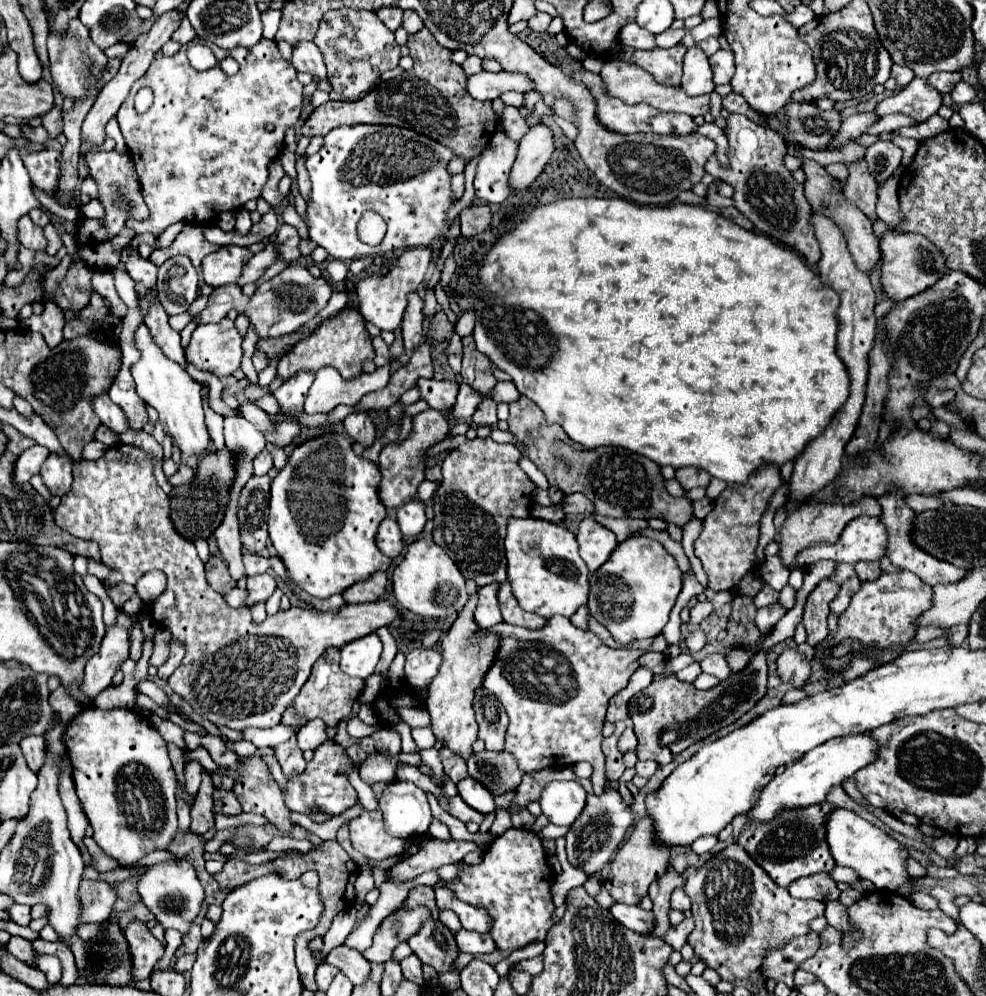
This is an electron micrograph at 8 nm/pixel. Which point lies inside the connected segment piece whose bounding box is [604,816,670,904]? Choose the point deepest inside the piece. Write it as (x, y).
(639, 862)

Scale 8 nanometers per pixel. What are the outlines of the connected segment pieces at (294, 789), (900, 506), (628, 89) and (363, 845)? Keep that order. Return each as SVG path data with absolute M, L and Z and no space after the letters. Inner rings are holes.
M326 740L322 746L314 750L314 758L306 764L306 770L298 774L296 778L286 780L286 790L284 790L284 802L288 802L288 808L292 812L302 812L308 814L314 808L320 808L332 816L342 814L344 810L352 808L358 800L356 790L348 782L348 772L354 770L356 764L346 754L346 748L336 746L334 740Z
M892 492L892 494L886 494L880 498L880 504L882 504L882 516L880 520L886 524L888 528L888 558L892 560L892 564L900 570L910 570L914 572L918 578L922 578L924 584L928 586L936 586L936 584L952 584L952 582L958 582L960 578L966 576L966 570L960 570L956 568L954 564L948 564L948 562L942 562L942 560L936 560L932 558L928 552L920 550L914 542L912 542L912 520L914 520L914 514L910 508L904 506L904 496L902 492Z
M610 60L610 62L606 62L604 68L600 70L600 76L604 80L604 90L610 96L620 98L622 102L628 102L628 104L648 102L656 110L662 110L662 112L684 112L684 114L688 114L692 118L704 116L710 110L710 106L708 106L710 96L694 96L694 98L690 98L688 94L684 94L682 88L664 86L664 84L656 82L646 70L640 70L640 66L632 66L628 62L624 62L624 60Z
M364 810L360 816L348 822L348 830L352 846L370 860L386 860L396 854L402 854L406 848L406 840L392 838L384 830L380 810Z

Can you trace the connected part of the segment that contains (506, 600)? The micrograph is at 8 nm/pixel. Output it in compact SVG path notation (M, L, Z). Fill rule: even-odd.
M504 582L500 586L500 592L498 592L498 600L500 600L500 610L502 610L502 618L504 622L508 624L516 624L516 626L524 626L524 628L542 628L548 620L542 618L542 616L536 616L532 612L526 612L520 608L520 604L516 602L512 590L510 590L510 584Z

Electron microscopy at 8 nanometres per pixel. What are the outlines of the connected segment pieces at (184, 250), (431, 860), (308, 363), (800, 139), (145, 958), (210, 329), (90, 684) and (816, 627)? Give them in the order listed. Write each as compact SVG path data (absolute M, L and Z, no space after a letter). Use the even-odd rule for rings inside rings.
M186 224L186 226L184 226L184 230L176 236L176 240L174 240L168 248L152 252L150 260L152 260L152 264L160 266L160 264L162 264L162 262L166 262L168 258L182 254L182 256L188 256L188 258L194 262L194 266L198 268L198 266L200 266L200 262L202 262L202 258L204 258L206 254L214 252L214 250L216 250L216 246L214 246L214 244L210 244L210 242L204 238L202 226Z
M428 838L428 842L410 858L402 860L400 864L390 868L390 880L392 882L406 882L422 872L436 870L444 864L456 864L462 862L462 858L470 852L476 850L478 846L474 842L458 842L458 840L438 840L438 838Z
M342 308L340 314L334 318L328 318L320 328L308 336L306 340L300 340L278 364L278 376L284 380L294 376L298 370L312 370L316 372L318 368L324 366L334 366L346 380L356 378L362 374L362 364L366 360L374 360L374 348L372 348L372 336L368 334L364 326L364 318L356 308Z
M790 102L784 112L788 138L810 150L826 150L840 128L838 110L822 112L814 102Z
M134 920L124 928L130 944L130 954L134 958L134 980L144 980L150 976L154 964L164 954L164 946L150 934L144 922Z
M222 318L216 324L200 324L186 348L186 360L198 370L230 376L240 368L242 338L232 320Z
M118 610L116 622L106 628L106 636L102 640L102 648L96 656L92 656L84 670L84 682L80 690L86 696L96 698L102 690L106 690L114 678L114 674L120 670L122 662L128 658L130 650L130 628L136 624L138 614L122 614Z
M822 580L816 590L808 596L806 608L804 608L804 618L802 624L806 628L806 644L816 646L820 638L828 636L828 626L826 626L826 616L828 616L828 604L836 596L840 584L832 580Z

